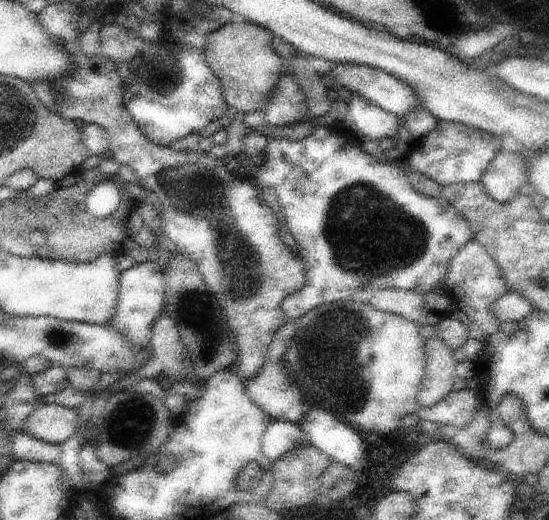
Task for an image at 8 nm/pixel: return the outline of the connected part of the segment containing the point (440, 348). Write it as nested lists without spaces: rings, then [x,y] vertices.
[[[439,335],[425,339],[427,368],[418,394],[418,401],[421,406],[432,407],[442,404],[445,398],[453,392],[453,382],[457,378],[456,366],[458,363],[455,361],[453,353],[454,350],[451,350]]]

